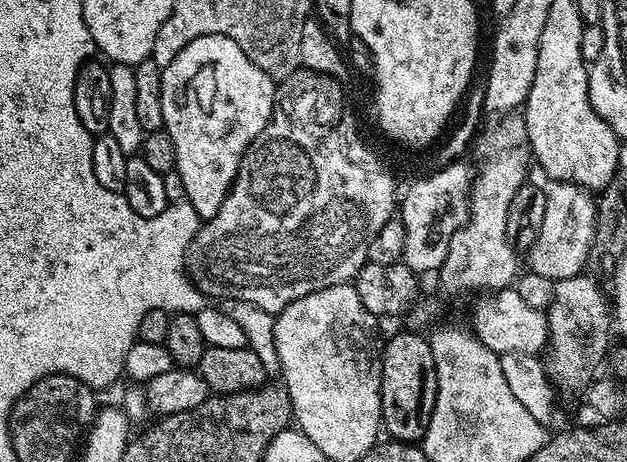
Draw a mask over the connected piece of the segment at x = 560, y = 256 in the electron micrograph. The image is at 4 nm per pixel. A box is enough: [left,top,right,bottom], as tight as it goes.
[526,181,596,283]

